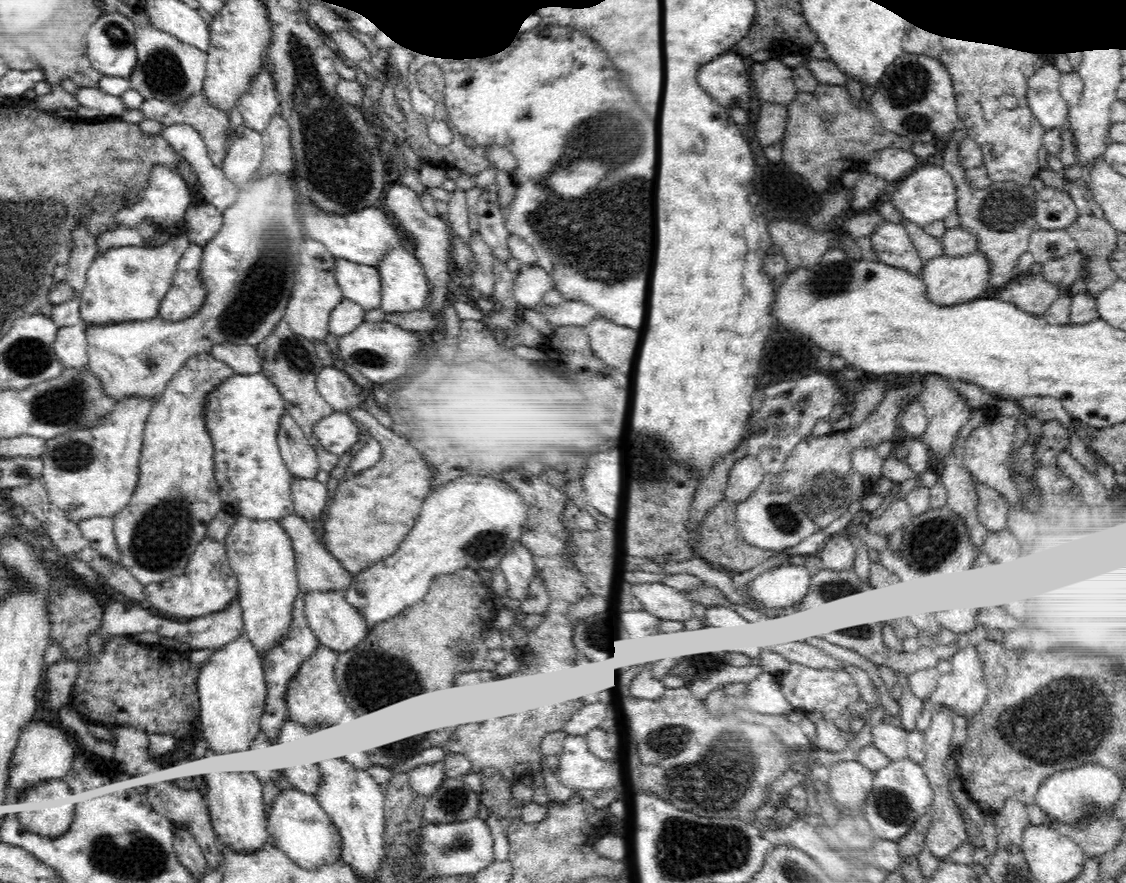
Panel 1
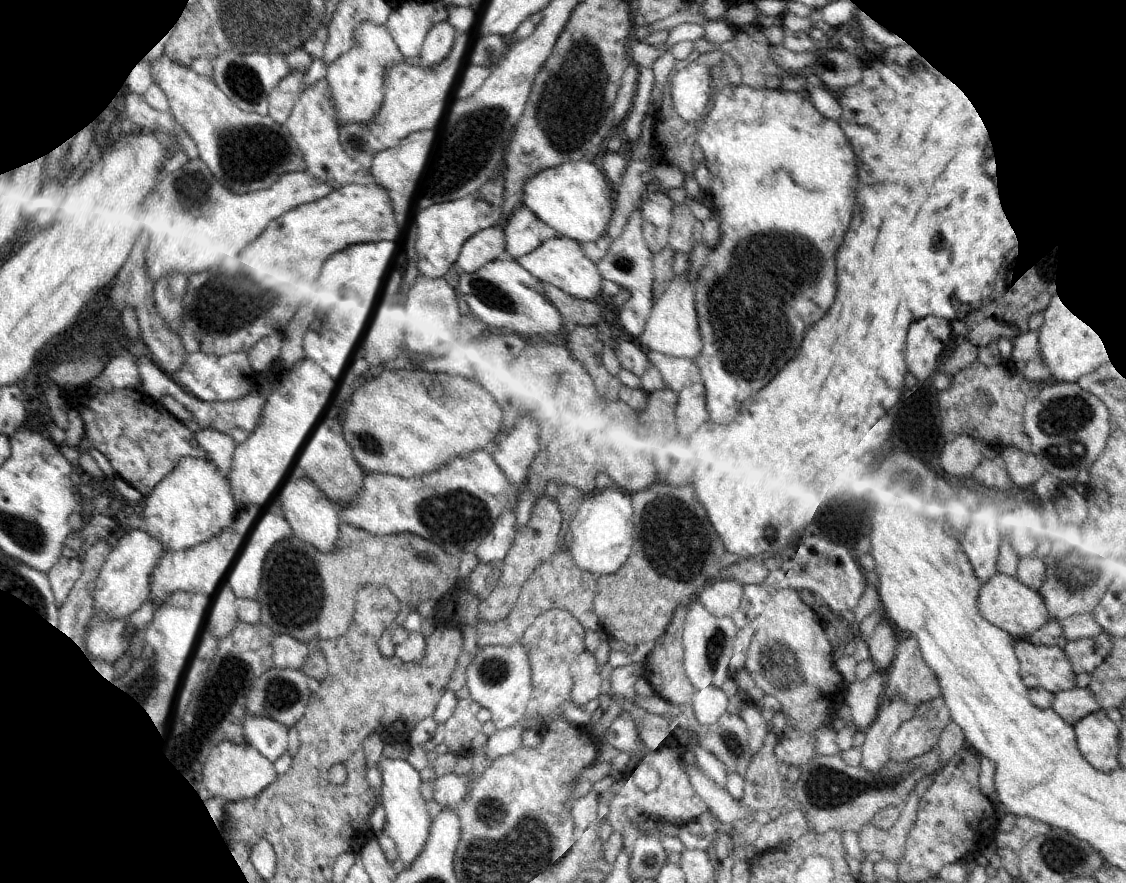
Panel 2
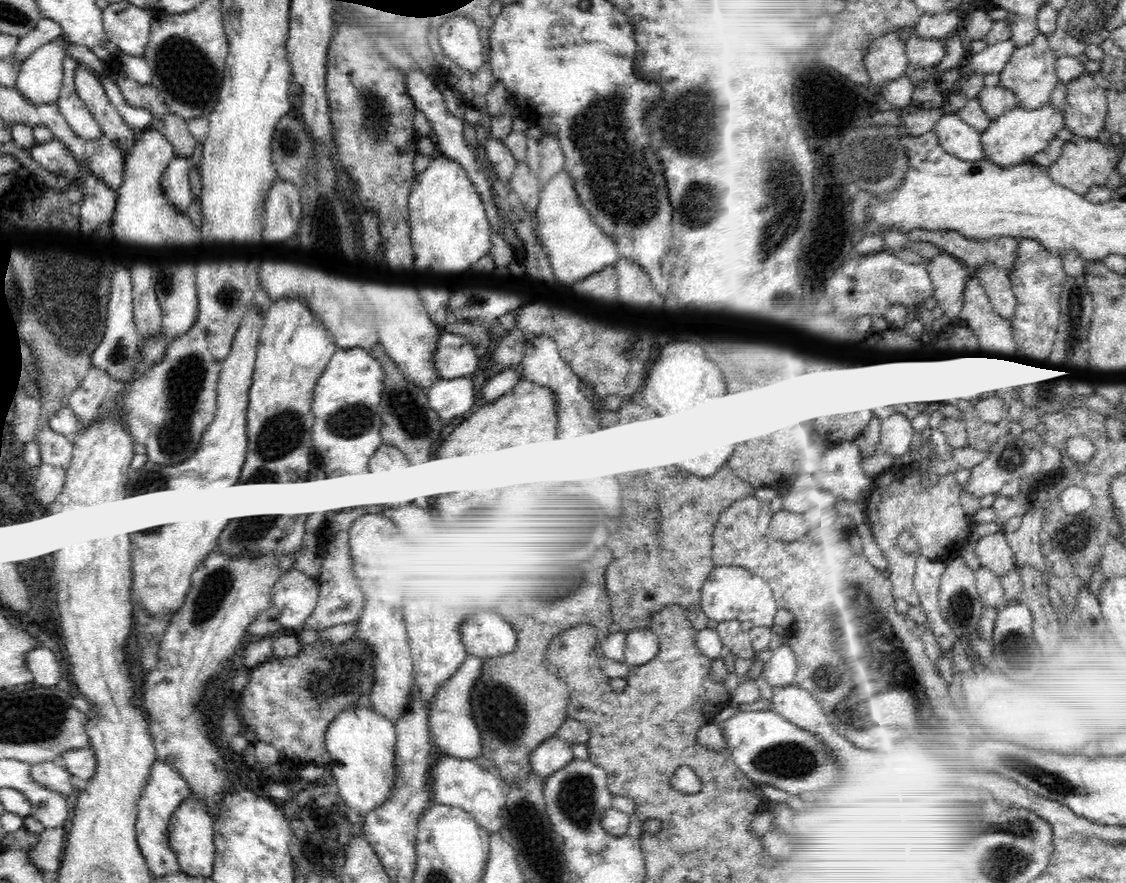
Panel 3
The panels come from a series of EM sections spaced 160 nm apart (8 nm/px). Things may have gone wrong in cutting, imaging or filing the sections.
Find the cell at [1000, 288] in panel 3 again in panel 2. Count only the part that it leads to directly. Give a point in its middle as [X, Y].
[887, 722]

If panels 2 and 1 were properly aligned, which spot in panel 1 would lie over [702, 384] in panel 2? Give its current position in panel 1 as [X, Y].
[600, 306]

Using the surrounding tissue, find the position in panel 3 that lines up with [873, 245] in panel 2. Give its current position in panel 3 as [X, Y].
[668, 26]

